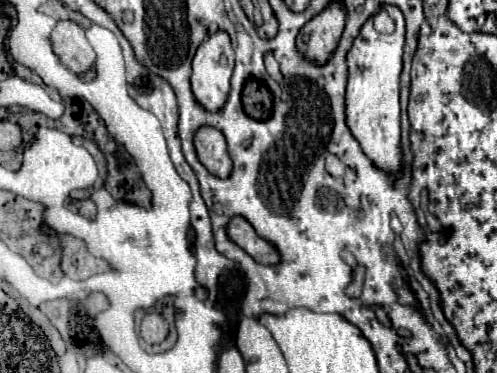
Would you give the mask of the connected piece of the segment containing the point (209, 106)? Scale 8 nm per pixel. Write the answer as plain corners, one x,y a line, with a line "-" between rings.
218,31
210,35
196,51
192,61
192,93
196,103
200,103
206,111
220,111
224,107
228,91
230,91
230,77
234,69
234,49
230,45
230,37
226,31

